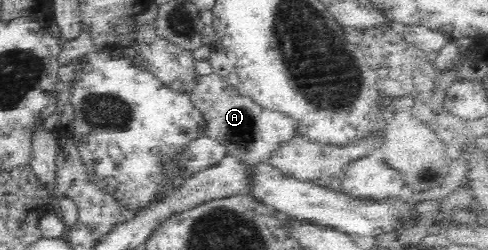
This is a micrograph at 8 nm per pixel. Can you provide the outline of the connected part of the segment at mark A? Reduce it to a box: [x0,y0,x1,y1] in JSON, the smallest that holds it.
[188,68,296,165]

